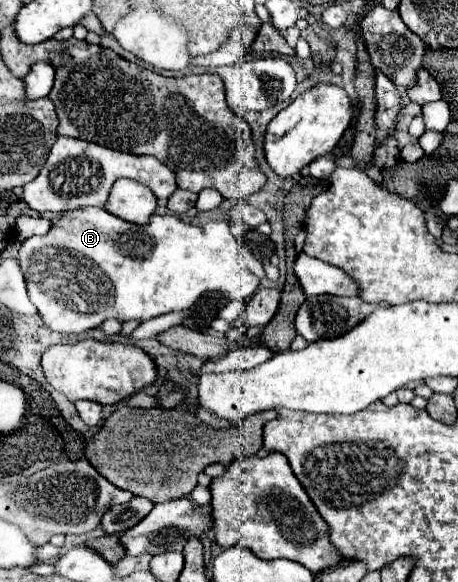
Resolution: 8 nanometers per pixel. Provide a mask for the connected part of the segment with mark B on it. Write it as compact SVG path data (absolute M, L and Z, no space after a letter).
M77 208L77 210L67 210L63 212L57 220L51 222L51 228L45 236L31 236L23 242L21 250L19 250L19 266L21 272L25 276L27 282L27 290L29 290L29 298L31 302L37 306L41 320L51 328L57 330L61 334L79 334L91 328L101 326L107 318L117 318L121 322L127 320L149 320L155 318L159 314L167 314L173 310L185 310L191 308L195 304L195 300L203 294L203 292L221 292L221 294L243 294L243 300L247 300L249 296L253 296L259 288L259 278L255 274L251 274L247 270L247 266L241 262L239 258L239 240L231 234L231 226L225 220L217 220L217 222L209 222L205 226L193 226L187 224L175 216L151 216L151 222L147 226L137 226L131 222L125 222L121 218L115 218L113 214L109 214L105 208Z

